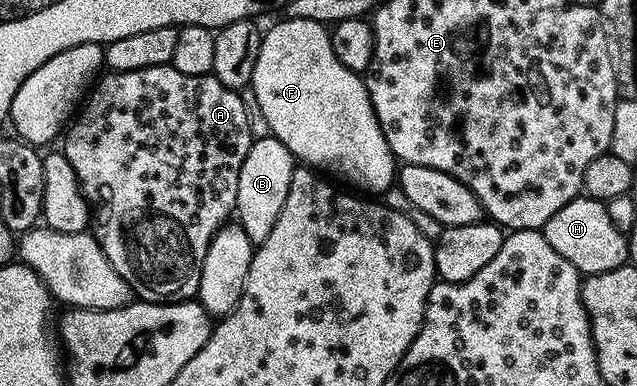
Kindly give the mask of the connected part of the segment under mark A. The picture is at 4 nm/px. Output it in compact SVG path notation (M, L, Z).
M156 65L152 69L135 71L110 71L95 82L84 106L67 126L64 132L65 139L64 154L76 173L81 191L91 204L102 203L92 211L92 234L98 239L112 268L124 279L131 292L139 300L148 303L184 303L193 300L198 294L200 269L204 269L208 245L214 234L226 226L236 211L236 185L240 181L240 165L244 165L244 157L248 157L248 149L252 142L248 113L244 109L241 94L224 85L213 73L189 75L180 73L180 69L169 65Z

